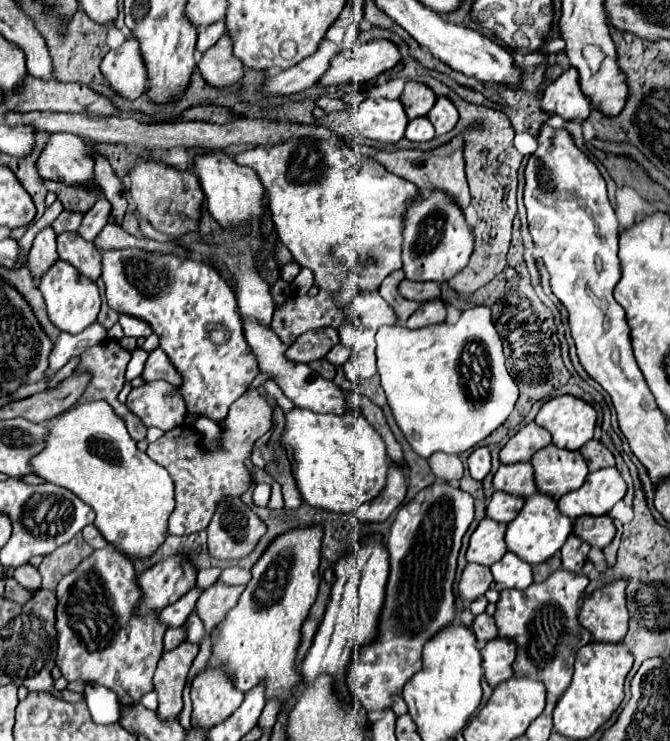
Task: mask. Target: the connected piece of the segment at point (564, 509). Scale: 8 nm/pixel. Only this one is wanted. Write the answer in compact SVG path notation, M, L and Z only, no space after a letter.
M601 468L593 474L587 474L587 480L579 490L565 494L559 500L559 510L571 520L585 514L609 514L609 510L625 496L625 490L627 486L617 468Z

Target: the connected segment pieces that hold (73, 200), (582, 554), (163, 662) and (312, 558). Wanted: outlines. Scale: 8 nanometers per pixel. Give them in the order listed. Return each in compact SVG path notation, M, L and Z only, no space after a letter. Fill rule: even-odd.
M43 178L43 184L47 190L57 194L57 198L63 202L65 210L87 212L95 204L95 200L103 196L103 192L99 192L97 186L67 186L67 184L61 184L55 180L45 180L45 178Z
M571 534L567 538L567 542L563 544L563 548L561 548L561 564L563 564L563 568L569 570L569 572L579 574L583 570L583 564L587 560L589 550L591 550L589 544L585 544L575 534Z
M181 642L177 648L163 652L157 670L155 670L155 692L159 694L159 716L177 716L183 708L183 688L187 680L187 672L199 652L199 644Z
M321 524L279 534L251 568L253 578L245 586L237 606L229 610L223 624L213 632L213 654L207 666L225 664L227 674L239 690L247 692L253 684L267 680L267 698L275 696L285 704L291 686L297 684L299 670L293 660L301 640L301 624L319 588L321 536Z

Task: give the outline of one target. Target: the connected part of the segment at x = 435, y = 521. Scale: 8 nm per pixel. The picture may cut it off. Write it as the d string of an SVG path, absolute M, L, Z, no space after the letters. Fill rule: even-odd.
M435 480L425 490L417 492L417 496L399 508L397 518L391 526L391 534L387 540L391 574L387 584L385 612L381 614L381 634L383 638L373 644L373 648L365 648L357 660L353 660L353 668L349 672L349 690L359 706L367 712L383 710L393 704L391 696L401 694L405 682L421 668L421 648L429 636L439 632L445 624L451 624L455 618L455 598L453 598L453 580L457 568L457 554L461 548L461 538L473 522L473 496L463 492L455 482Z

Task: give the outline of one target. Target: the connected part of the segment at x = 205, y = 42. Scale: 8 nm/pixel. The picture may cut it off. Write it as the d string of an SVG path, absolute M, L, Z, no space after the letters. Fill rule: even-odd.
M215 22L215 24L201 28L199 40L197 40L197 58L201 58L201 54L205 54L205 50L209 50L225 34L225 30L227 30L225 22Z

